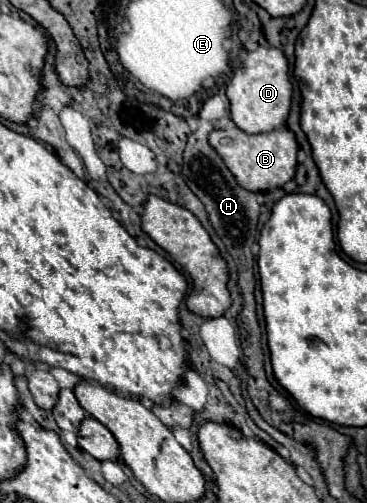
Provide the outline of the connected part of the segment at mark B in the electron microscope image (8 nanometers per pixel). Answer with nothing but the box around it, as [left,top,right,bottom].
[209,127,297,193]

